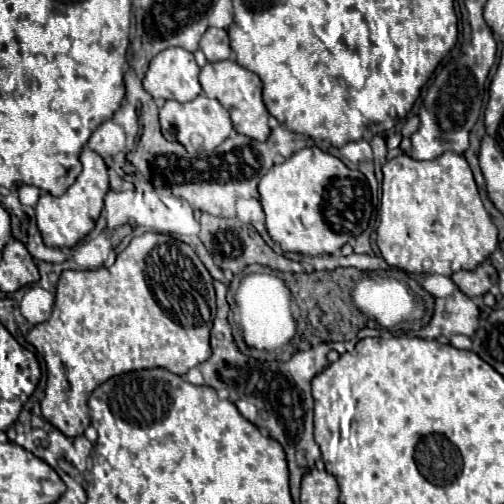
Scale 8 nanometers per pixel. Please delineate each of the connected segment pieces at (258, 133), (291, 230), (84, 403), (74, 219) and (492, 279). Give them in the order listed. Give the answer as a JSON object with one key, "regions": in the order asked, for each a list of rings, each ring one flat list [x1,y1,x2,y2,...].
{"regions":[[[222,60,222,62,214,62,214,64,208,62,200,72,200,84,202,84,202,90,208,98,216,98,230,112,234,130,238,134,244,134,244,136,254,138,258,142,268,140,270,114,268,114,264,100,262,100,262,80,254,72,242,68,234,60]],[[318,146,302,148,284,164,272,166,258,184,260,204,266,214,270,238,294,254,332,254,352,236,360,236,372,214,370,186,362,172,350,170,340,158,322,152]],[[142,234,134,238,122,254,118,254,112,268,98,270,64,270,56,286,56,304,52,316,36,324,26,340,44,356,48,368,46,396,40,402,42,416,50,420,62,434,80,436,90,424,88,398,96,386,112,376,142,370,166,368,184,376,190,368,210,358,210,328,214,320,216,296,212,276,200,262,196,252,168,236,168,234]],[[84,148,80,154,82,172,76,178,76,182,66,190,64,196,52,196,48,192,40,194,40,200,36,204,36,222,38,230,42,232,42,240,46,246,52,248,74,248,96,224,100,210,102,210,102,200,108,192,108,166,102,156,96,152,90,152,90,148]],[[482,262,476,270,470,272,454,272,450,278,470,298,484,296,492,286,498,284,498,272,490,262]]]}

